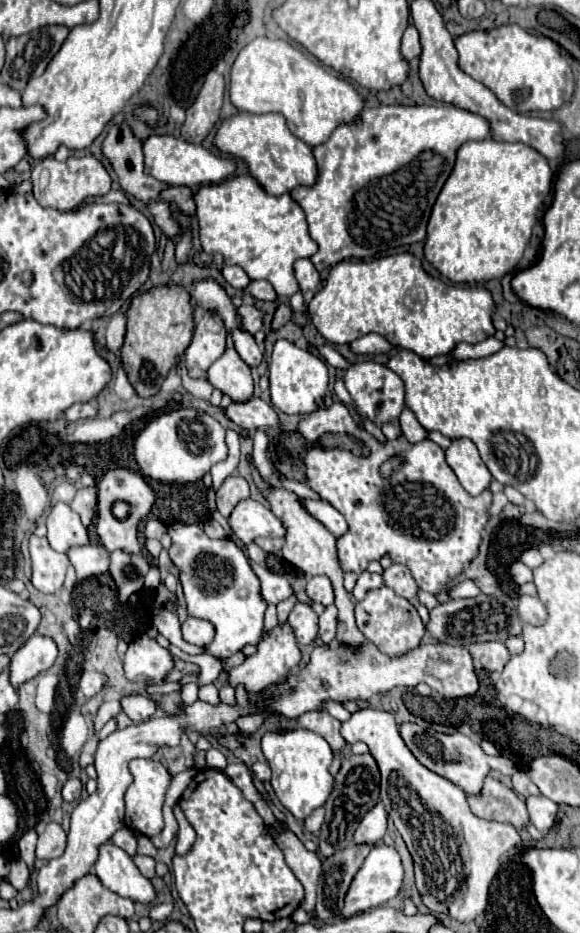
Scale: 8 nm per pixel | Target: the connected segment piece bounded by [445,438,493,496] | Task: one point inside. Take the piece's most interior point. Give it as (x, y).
(462, 456)

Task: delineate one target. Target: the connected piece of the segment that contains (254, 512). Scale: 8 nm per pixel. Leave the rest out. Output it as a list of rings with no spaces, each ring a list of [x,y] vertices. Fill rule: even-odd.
[[[243,500],[235,506],[229,524],[237,538],[245,544],[251,544],[257,536],[285,536],[287,530],[283,522],[263,504],[255,500]]]

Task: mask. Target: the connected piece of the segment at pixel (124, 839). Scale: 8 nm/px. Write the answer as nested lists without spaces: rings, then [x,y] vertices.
[[[127,828],[117,830],[117,832],[113,834],[111,842],[113,842],[115,846],[123,848],[123,850],[125,850],[129,856],[135,856],[135,852],[137,852],[137,840],[133,838],[133,834],[131,834]]]

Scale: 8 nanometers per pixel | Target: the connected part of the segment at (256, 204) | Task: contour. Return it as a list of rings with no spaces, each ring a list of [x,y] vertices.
[[[235,176],[219,184],[201,186],[195,194],[197,204],[197,218],[199,218],[199,234],[201,246],[207,254],[223,254],[225,264],[241,266],[251,280],[269,280],[277,290],[279,298],[291,298],[299,284],[293,274],[293,264],[299,258],[311,258],[317,252],[317,242],[307,232],[307,222],[301,206],[291,198],[291,194],[271,196],[267,194],[261,184],[253,176]]]

